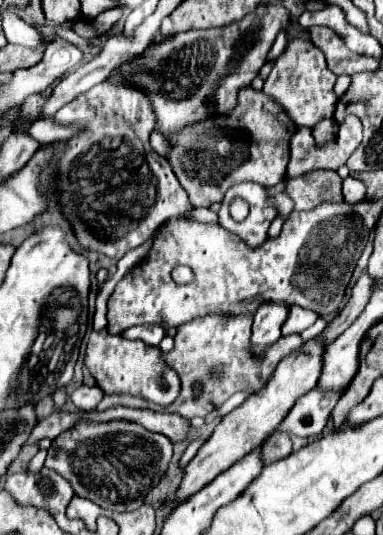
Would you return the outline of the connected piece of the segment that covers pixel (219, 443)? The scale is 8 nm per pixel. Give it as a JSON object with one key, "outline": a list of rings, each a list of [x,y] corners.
{"outline":[[[317,343],[305,345],[305,349],[291,353],[287,359],[283,359],[277,365],[267,387],[253,393],[243,405],[227,413],[221,419],[221,423],[215,427],[213,435],[201,445],[197,455],[185,467],[181,485],[177,489],[177,503],[187,501],[191,495],[201,491],[207,483],[211,483],[217,475],[233,467],[243,455],[249,455],[255,447],[259,447],[259,443],[265,443],[269,435],[279,429],[279,425],[283,423],[295,401],[317,385],[321,373],[321,361],[323,361],[323,347],[319,347]]]}

